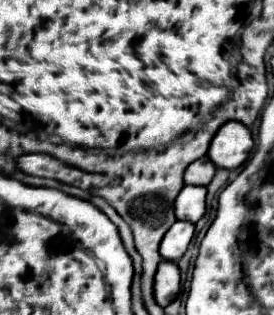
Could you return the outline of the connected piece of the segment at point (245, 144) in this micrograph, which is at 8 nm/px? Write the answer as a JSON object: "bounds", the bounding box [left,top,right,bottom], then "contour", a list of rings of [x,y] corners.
{"bounds":[207,123,253,169],"contour":[[[225,123],[217,131],[217,135],[211,141],[211,147],[207,151],[207,157],[213,161],[219,169],[237,169],[243,165],[253,149],[251,131],[241,123]]]}

